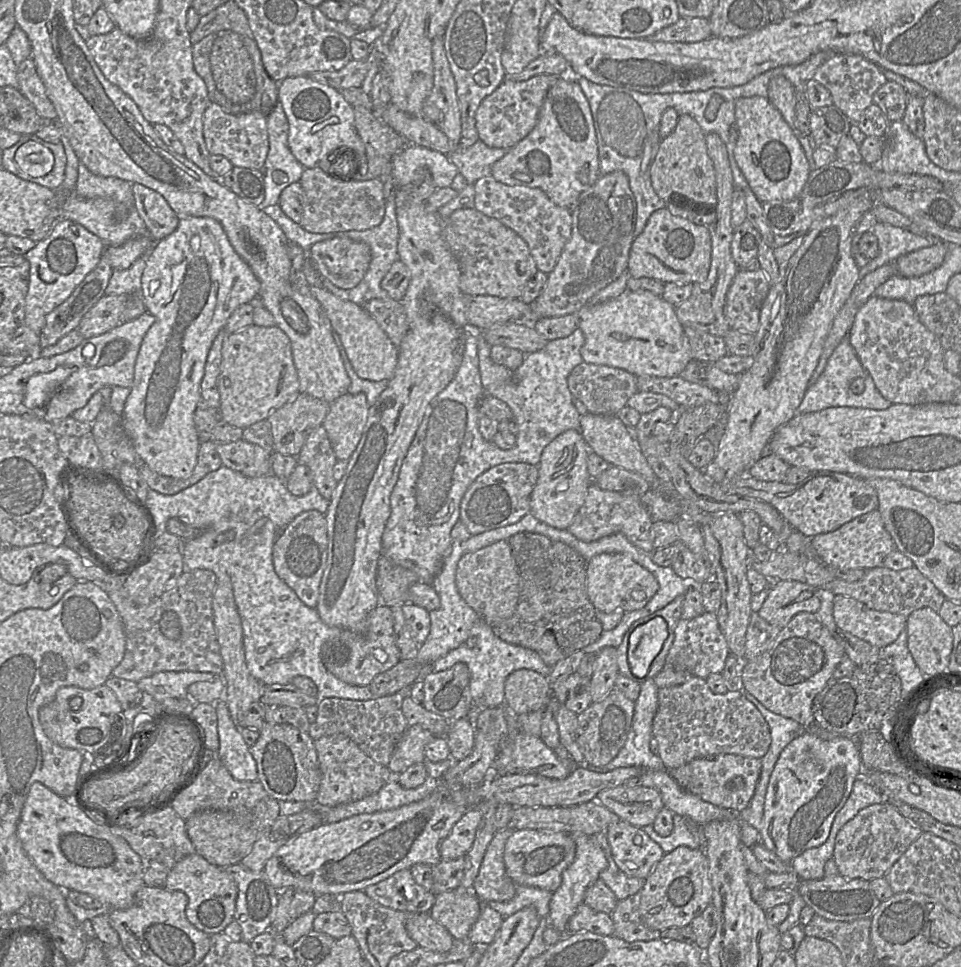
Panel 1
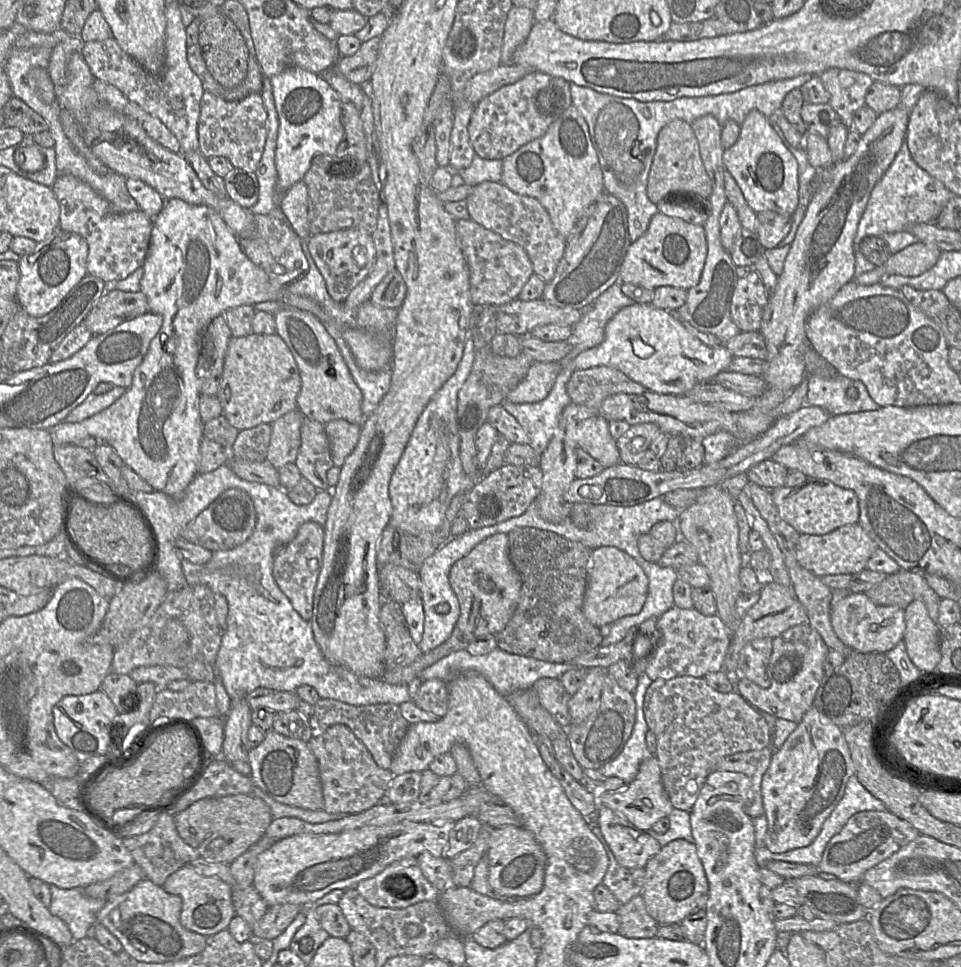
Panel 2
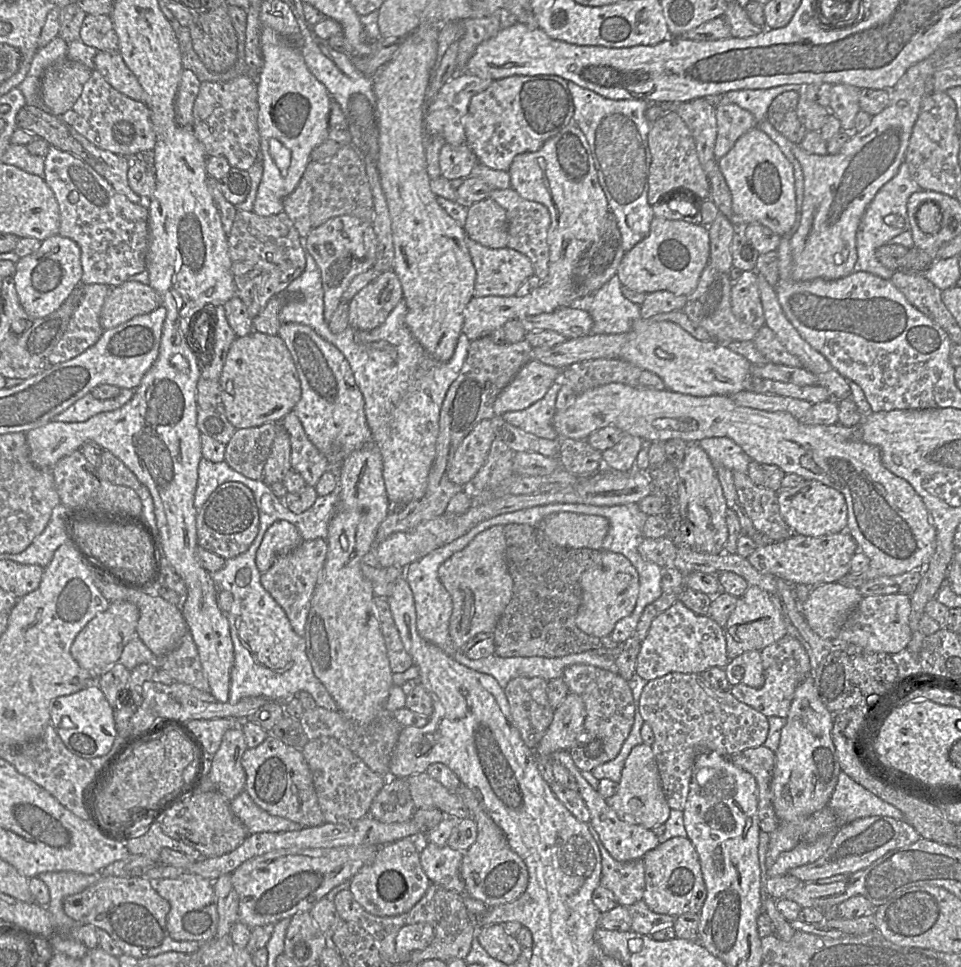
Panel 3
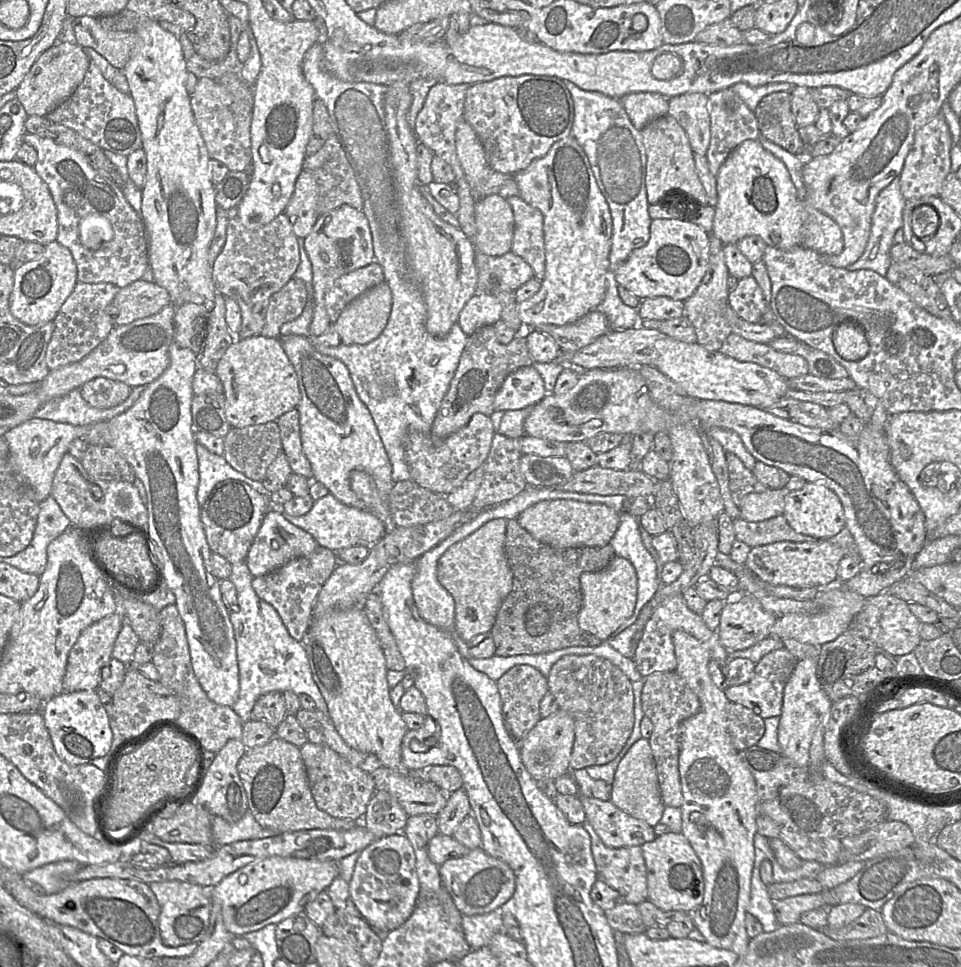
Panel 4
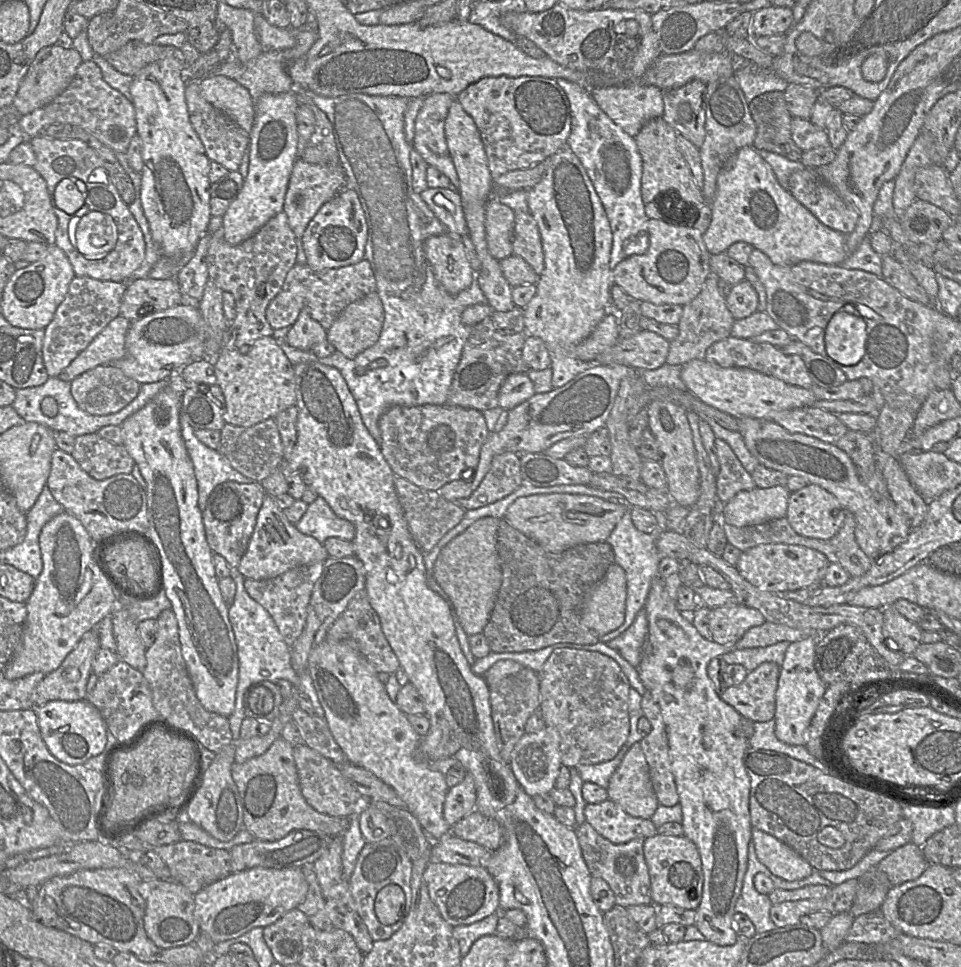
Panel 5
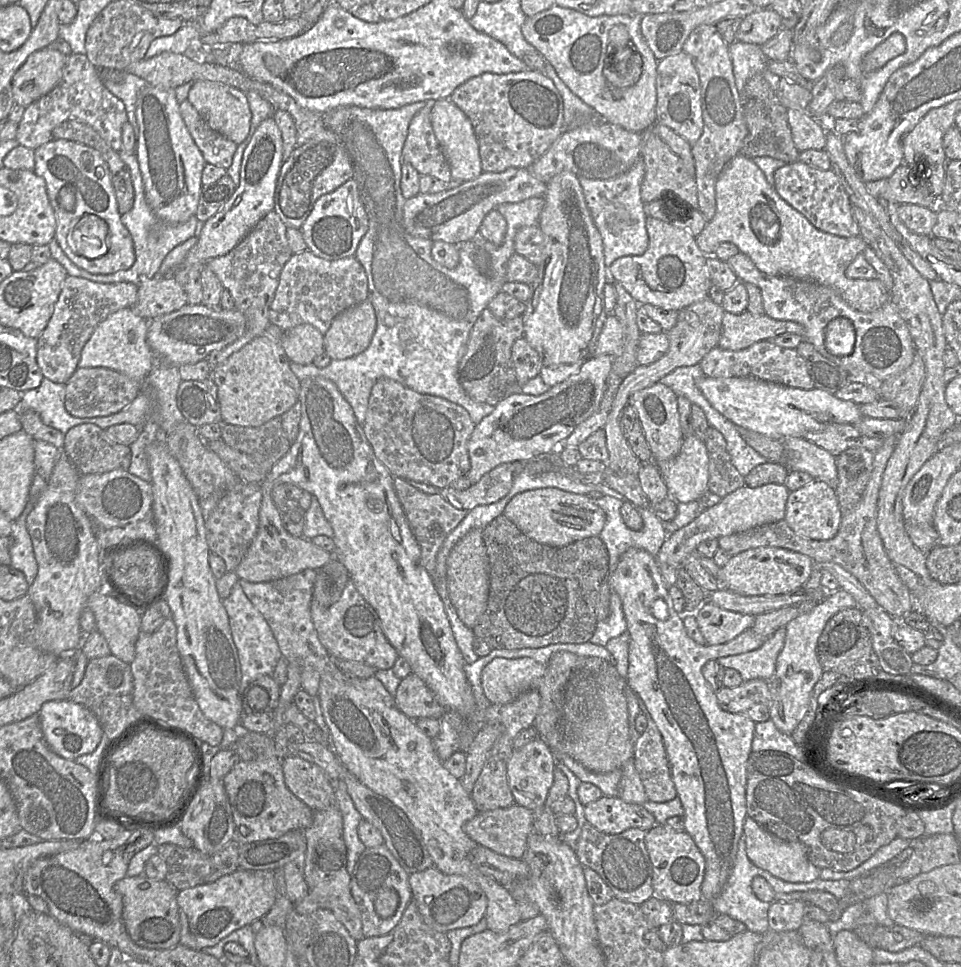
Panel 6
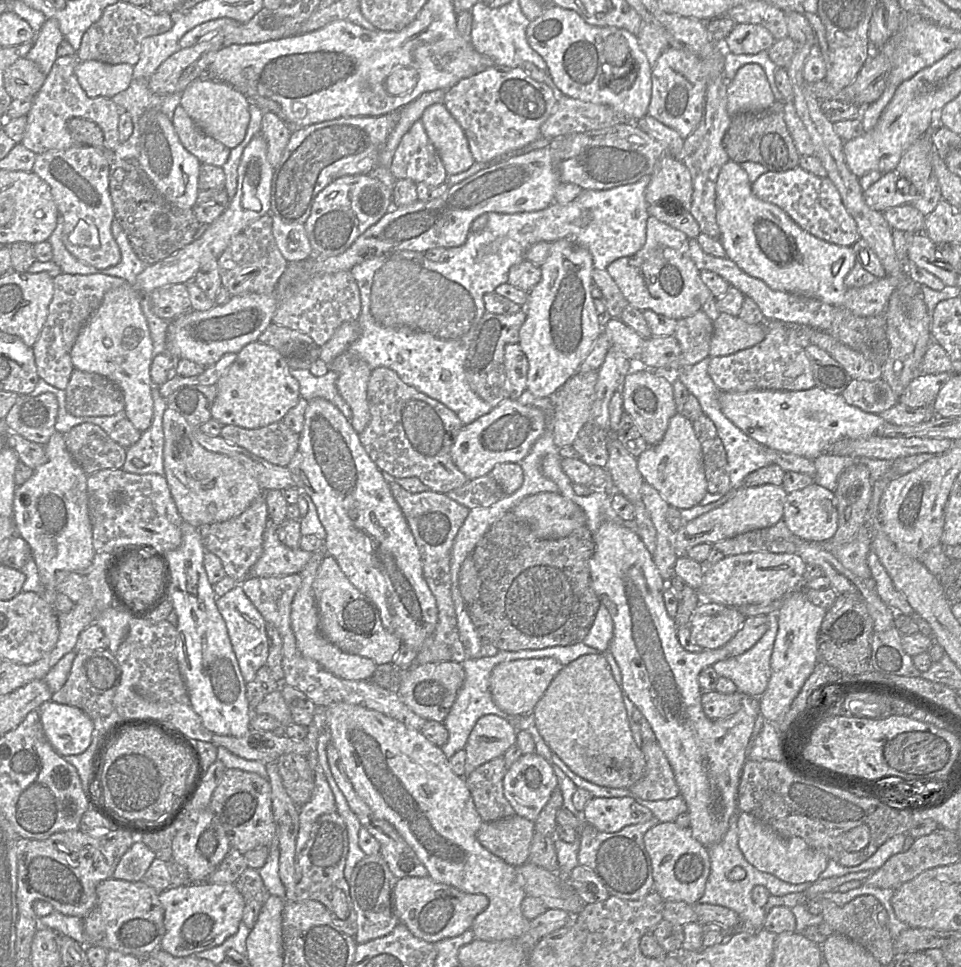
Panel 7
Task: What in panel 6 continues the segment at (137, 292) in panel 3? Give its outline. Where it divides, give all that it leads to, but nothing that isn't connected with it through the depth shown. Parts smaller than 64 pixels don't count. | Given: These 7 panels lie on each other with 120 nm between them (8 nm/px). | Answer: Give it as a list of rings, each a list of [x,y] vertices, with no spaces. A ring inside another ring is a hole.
[[[172,275],[156,276],[137,287],[137,301],[132,308],[146,320],[177,311],[188,303],[184,289]]]

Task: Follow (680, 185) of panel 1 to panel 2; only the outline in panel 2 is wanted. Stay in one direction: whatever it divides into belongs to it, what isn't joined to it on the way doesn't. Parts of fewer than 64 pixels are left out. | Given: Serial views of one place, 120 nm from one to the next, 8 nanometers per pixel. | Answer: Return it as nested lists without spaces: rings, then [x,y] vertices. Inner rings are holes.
[[[681,119],[670,121],[657,136],[656,151],[648,174],[648,199],[657,204],[661,200],[679,197],[680,201],[699,207],[703,200],[709,198],[711,192],[711,180],[703,165],[691,125]]]

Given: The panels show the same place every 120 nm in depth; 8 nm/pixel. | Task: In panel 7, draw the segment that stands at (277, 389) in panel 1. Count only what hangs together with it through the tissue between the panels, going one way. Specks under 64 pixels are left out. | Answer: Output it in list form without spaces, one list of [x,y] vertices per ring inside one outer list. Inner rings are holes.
[[[255,341],[244,346],[216,383],[217,395],[211,417],[224,425],[247,429],[265,427],[283,420],[301,398],[299,382],[290,374],[288,360],[276,349]]]

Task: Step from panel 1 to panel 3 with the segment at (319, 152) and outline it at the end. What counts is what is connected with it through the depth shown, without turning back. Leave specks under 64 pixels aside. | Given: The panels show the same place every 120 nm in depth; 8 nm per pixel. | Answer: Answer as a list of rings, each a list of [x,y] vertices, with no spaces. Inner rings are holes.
[[[262,27],[263,66],[257,78],[260,154],[263,174],[252,211],[259,216],[283,211],[284,199],[297,187],[311,151],[328,135],[331,96],[309,71],[301,50],[270,27]]]

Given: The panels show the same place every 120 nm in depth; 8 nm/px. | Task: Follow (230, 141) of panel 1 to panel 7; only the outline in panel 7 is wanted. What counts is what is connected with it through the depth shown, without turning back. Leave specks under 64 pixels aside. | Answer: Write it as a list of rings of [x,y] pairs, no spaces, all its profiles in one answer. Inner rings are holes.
[[[179,104],[173,114],[172,124],[184,148],[200,163],[222,167],[230,149],[207,135]]]

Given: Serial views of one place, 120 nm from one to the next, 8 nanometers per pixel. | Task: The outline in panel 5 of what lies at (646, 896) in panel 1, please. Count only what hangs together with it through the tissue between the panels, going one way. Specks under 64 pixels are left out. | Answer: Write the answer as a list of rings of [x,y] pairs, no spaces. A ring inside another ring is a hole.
[[[656,833],[644,840],[643,852],[651,881],[653,904],[696,910],[703,891],[702,862],[696,845],[684,835]]]

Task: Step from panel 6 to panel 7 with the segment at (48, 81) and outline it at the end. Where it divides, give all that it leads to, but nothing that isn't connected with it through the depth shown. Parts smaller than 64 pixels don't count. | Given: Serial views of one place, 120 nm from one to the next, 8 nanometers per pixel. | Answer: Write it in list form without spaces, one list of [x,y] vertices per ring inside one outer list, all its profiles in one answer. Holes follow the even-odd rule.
[[[21,58],[5,70],[4,87],[12,100],[34,97],[46,77],[34,61]]]

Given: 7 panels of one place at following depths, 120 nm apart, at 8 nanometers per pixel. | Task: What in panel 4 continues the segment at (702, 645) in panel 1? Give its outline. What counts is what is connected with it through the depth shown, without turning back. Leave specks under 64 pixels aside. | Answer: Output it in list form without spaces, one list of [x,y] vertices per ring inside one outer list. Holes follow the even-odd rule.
[[[676,595],[654,610],[651,617],[646,622],[642,637],[636,646],[633,660],[637,671],[643,678],[655,672],[675,671],[677,661],[672,635],[676,630],[685,631],[700,642],[707,644],[710,648],[711,660],[728,662],[728,651],[717,640],[716,632],[707,627],[701,615],[692,612],[687,607],[682,595]]]

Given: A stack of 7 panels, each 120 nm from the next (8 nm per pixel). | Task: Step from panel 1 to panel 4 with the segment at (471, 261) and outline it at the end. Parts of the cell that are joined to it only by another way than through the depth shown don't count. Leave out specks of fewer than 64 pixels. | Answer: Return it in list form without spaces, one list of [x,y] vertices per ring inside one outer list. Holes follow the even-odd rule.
[[[476,251],[475,266],[478,293],[488,293],[497,289],[515,292],[534,277],[531,266],[512,251],[499,257]]]

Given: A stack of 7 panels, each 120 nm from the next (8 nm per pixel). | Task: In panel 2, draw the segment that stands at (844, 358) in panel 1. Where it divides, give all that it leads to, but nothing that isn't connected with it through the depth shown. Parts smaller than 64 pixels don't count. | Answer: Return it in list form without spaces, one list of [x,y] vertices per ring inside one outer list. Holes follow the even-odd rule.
[[[840,374],[832,378],[824,378],[821,375],[808,375],[808,392],[805,405],[821,407],[830,416],[873,411],[880,408],[869,395],[864,383]],[[850,386],[858,389],[857,399],[847,398],[846,392]]]

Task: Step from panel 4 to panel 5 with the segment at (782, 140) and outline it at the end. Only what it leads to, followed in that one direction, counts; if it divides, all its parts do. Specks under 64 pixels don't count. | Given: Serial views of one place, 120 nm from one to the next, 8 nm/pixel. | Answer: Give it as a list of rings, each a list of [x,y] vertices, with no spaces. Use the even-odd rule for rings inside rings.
[[[766,92],[755,97],[748,106],[756,125],[752,147],[757,151],[776,153],[794,162],[800,161],[803,151],[792,139],[792,116],[783,92]]]

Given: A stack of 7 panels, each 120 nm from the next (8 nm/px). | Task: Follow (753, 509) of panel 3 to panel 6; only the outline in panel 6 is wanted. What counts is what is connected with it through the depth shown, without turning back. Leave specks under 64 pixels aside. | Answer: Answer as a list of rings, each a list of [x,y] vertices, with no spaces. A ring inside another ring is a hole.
[[[710,426],[704,443],[709,456],[708,491],[722,498],[744,486],[744,477],[731,462],[724,436]]]

